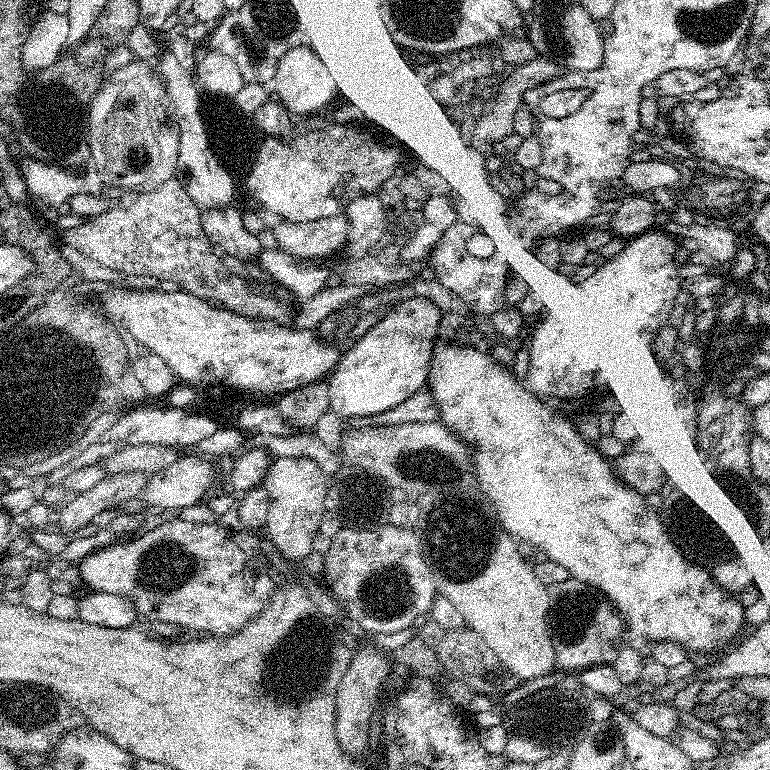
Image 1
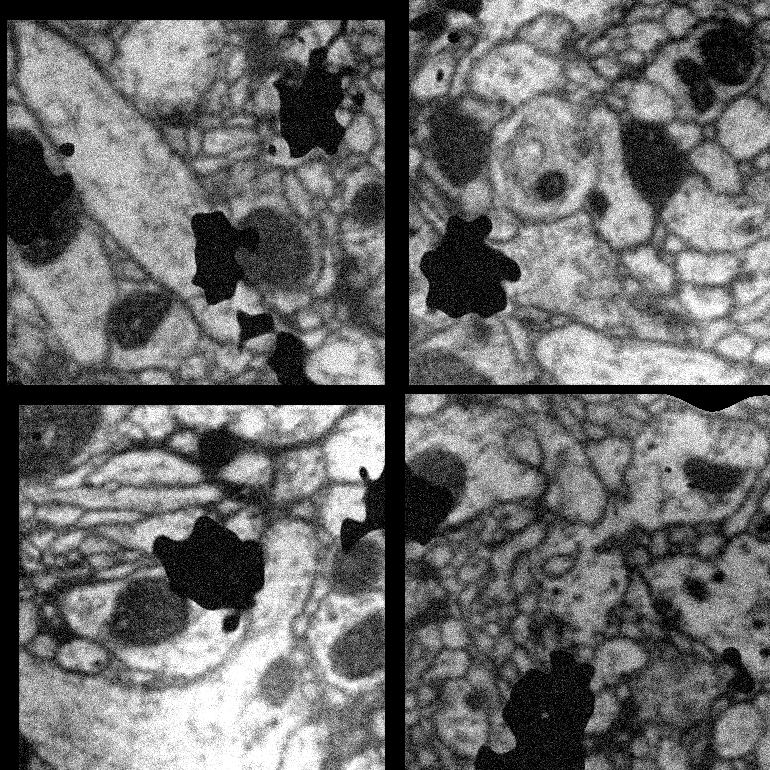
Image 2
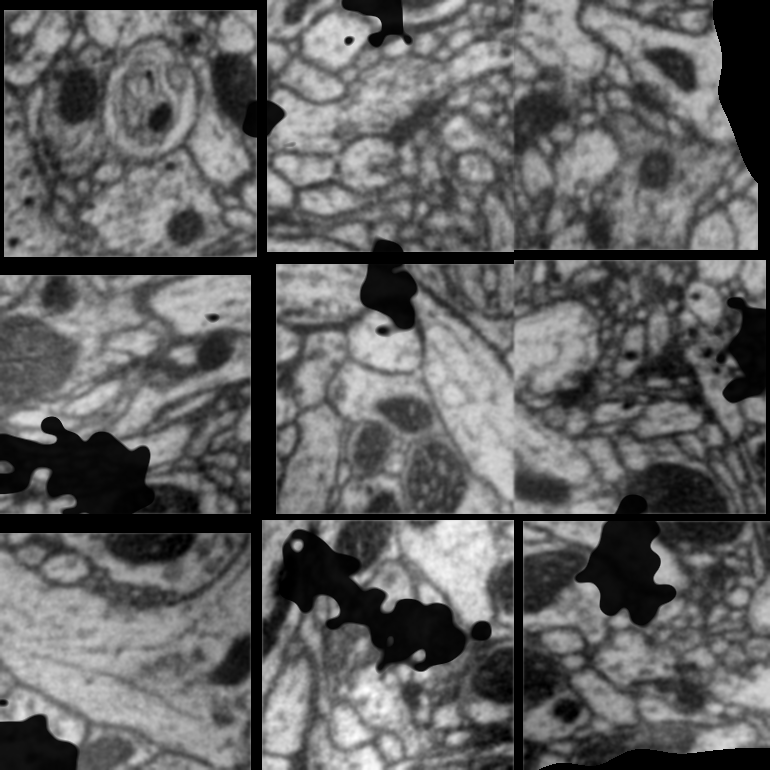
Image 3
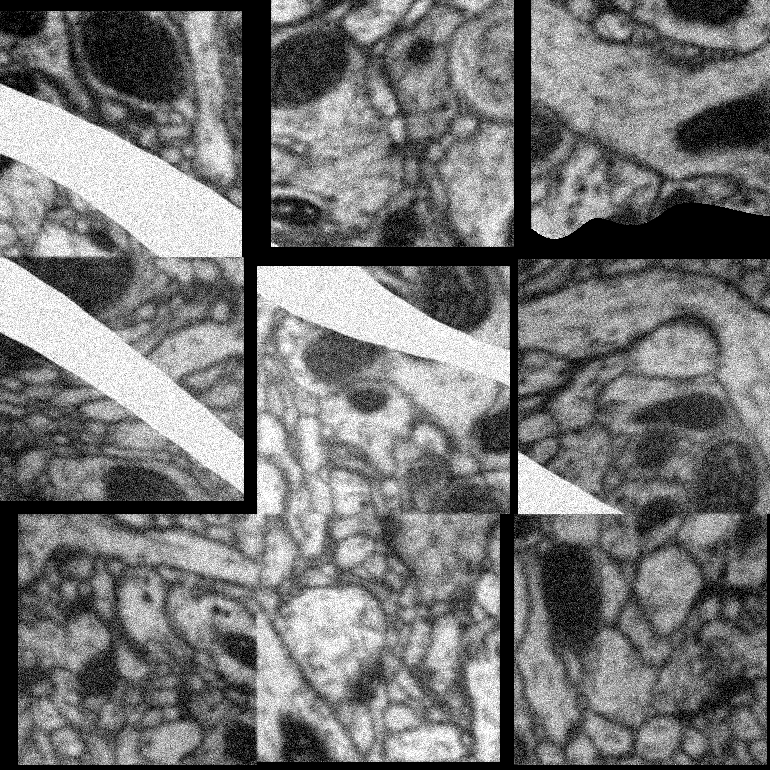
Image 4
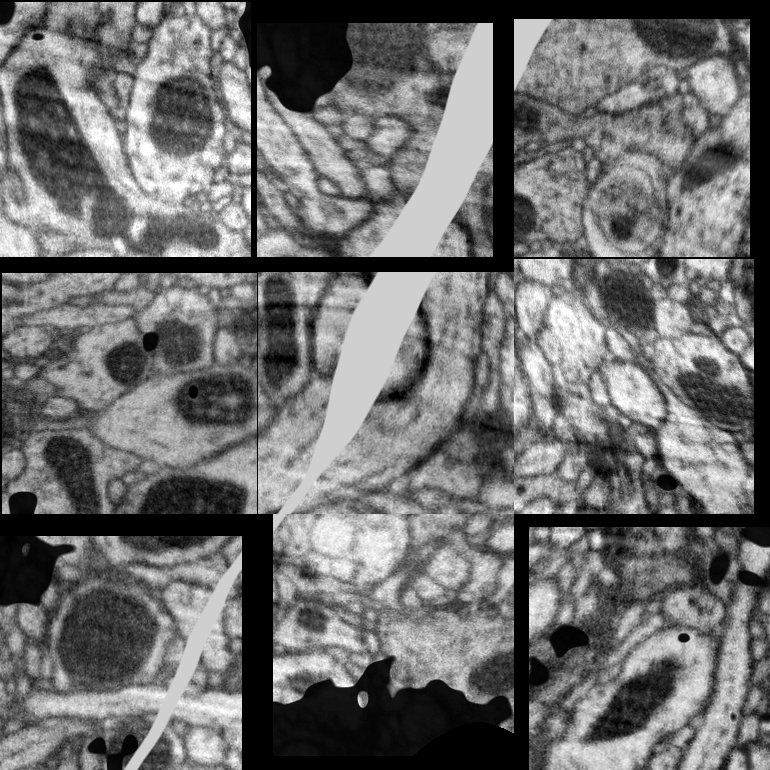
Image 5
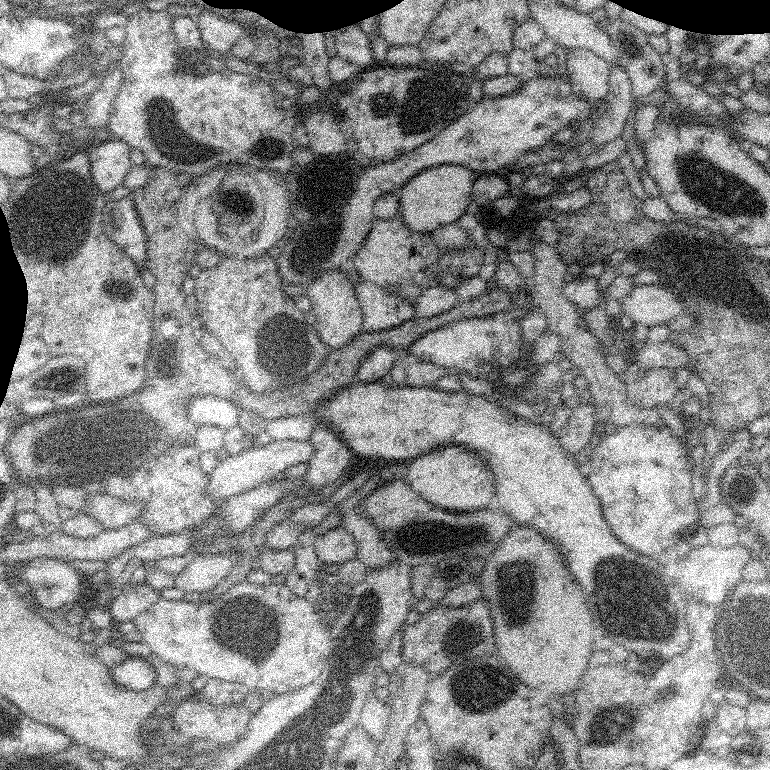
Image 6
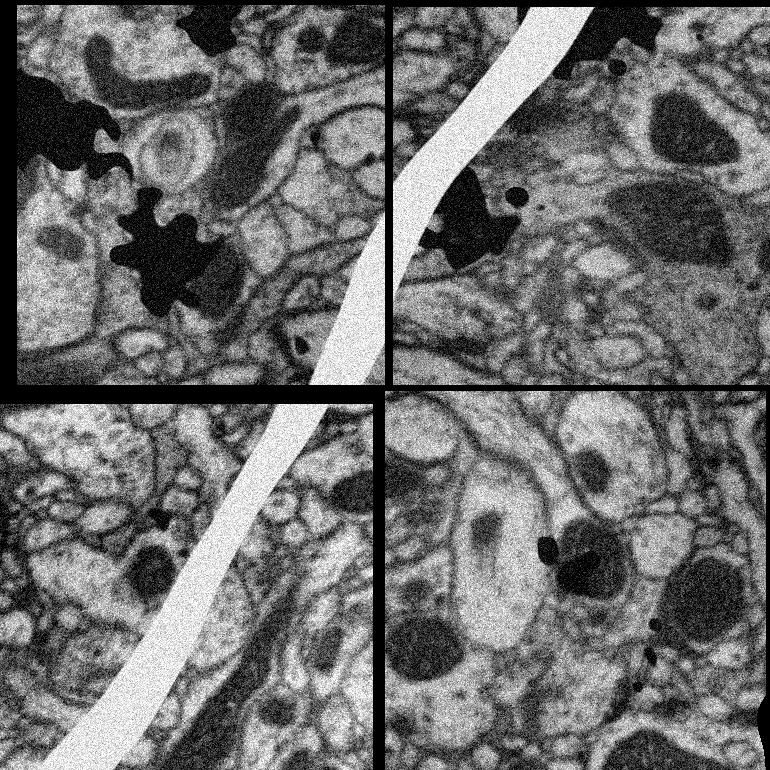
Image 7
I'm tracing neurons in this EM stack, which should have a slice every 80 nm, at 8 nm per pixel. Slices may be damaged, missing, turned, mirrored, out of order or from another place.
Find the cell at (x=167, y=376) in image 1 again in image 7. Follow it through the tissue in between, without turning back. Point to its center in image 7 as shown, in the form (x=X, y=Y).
(x=132, y=344)

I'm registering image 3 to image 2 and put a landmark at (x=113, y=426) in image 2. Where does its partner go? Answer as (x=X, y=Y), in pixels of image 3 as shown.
(x=96, y=359)

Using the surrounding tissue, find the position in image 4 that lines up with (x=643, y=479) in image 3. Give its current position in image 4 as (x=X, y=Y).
(x=99, y=19)

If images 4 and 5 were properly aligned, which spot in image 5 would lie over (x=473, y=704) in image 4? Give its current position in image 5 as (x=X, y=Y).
(x=293, y=658)

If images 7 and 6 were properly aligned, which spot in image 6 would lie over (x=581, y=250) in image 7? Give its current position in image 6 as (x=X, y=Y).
(x=622, y=291)

